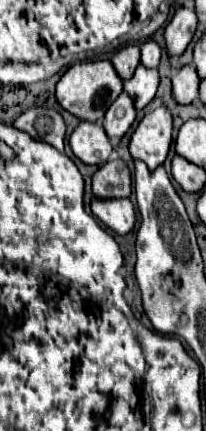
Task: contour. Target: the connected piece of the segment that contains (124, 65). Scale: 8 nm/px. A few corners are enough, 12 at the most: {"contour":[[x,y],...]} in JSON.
{"contour":[[127,45],[111,63],[121,79],[131,79],[139,65],[139,45]]}

